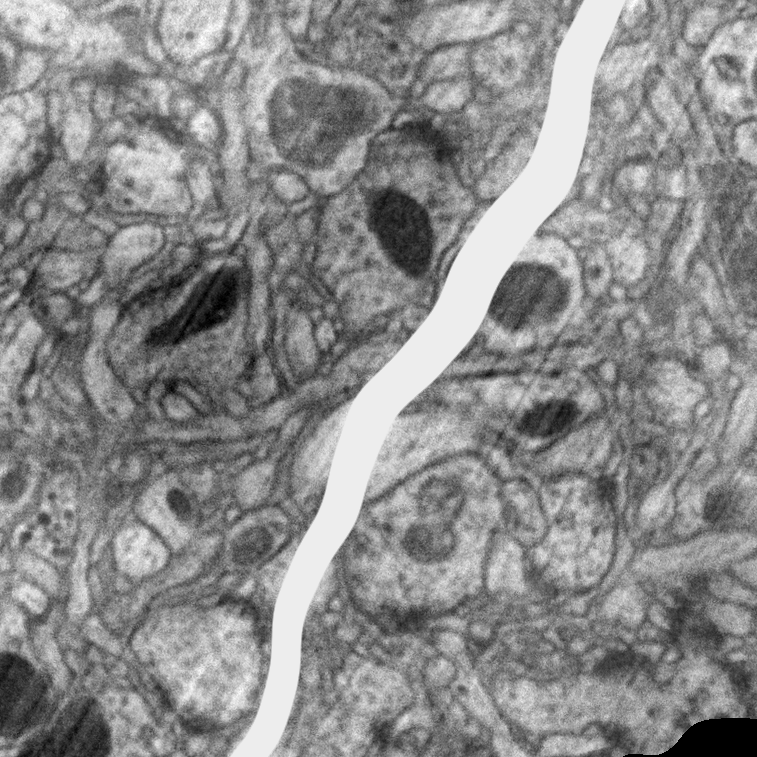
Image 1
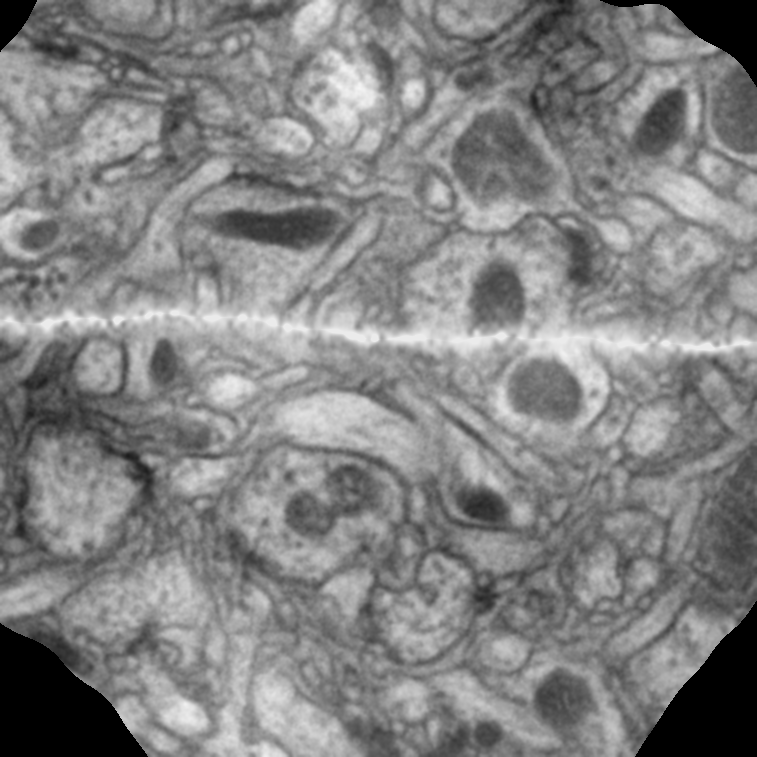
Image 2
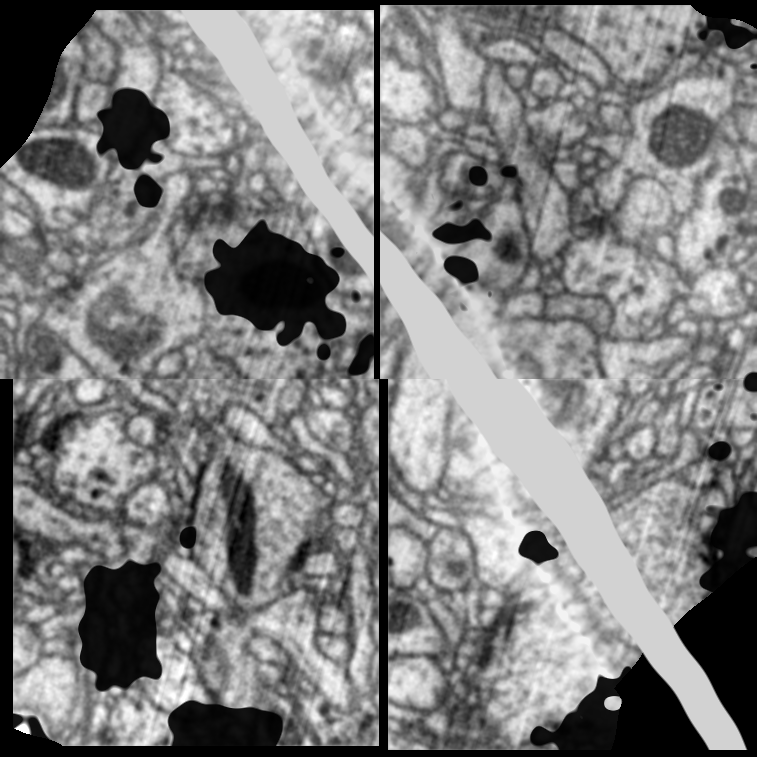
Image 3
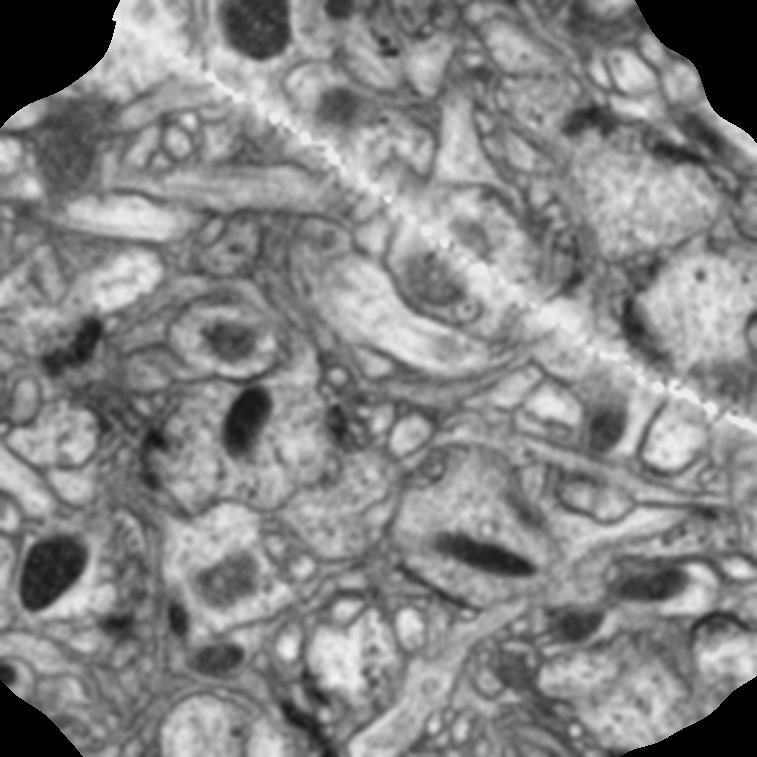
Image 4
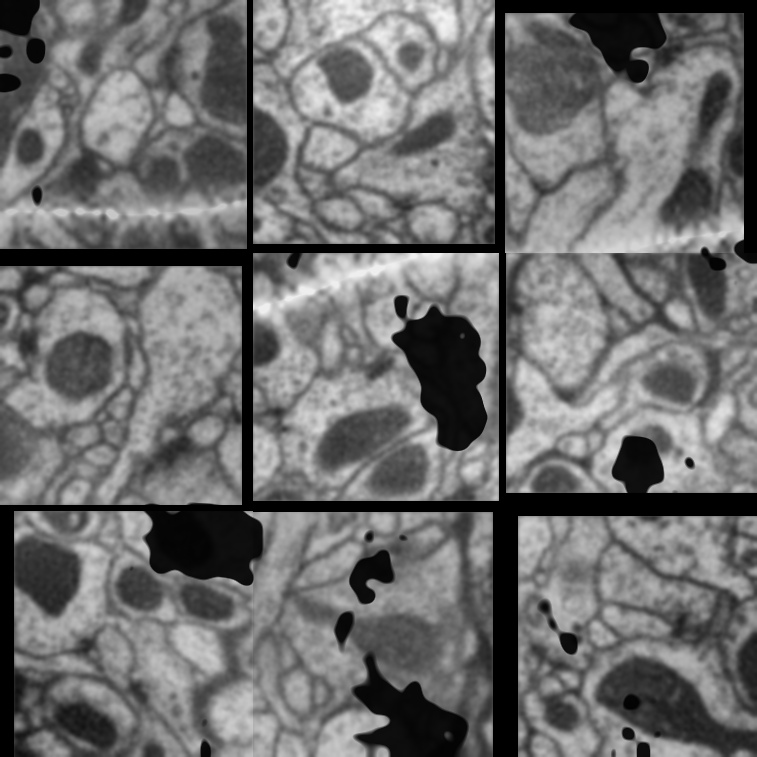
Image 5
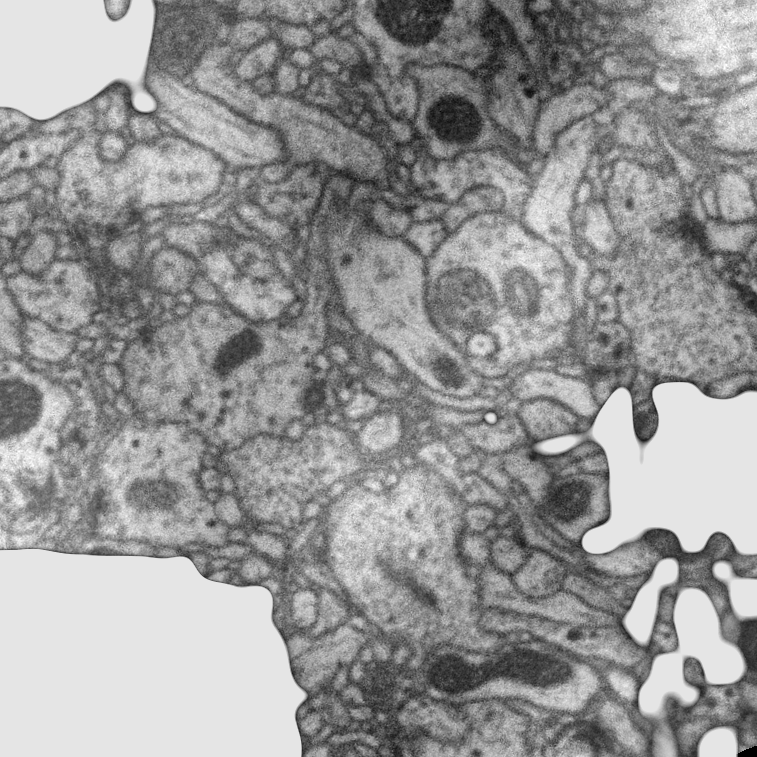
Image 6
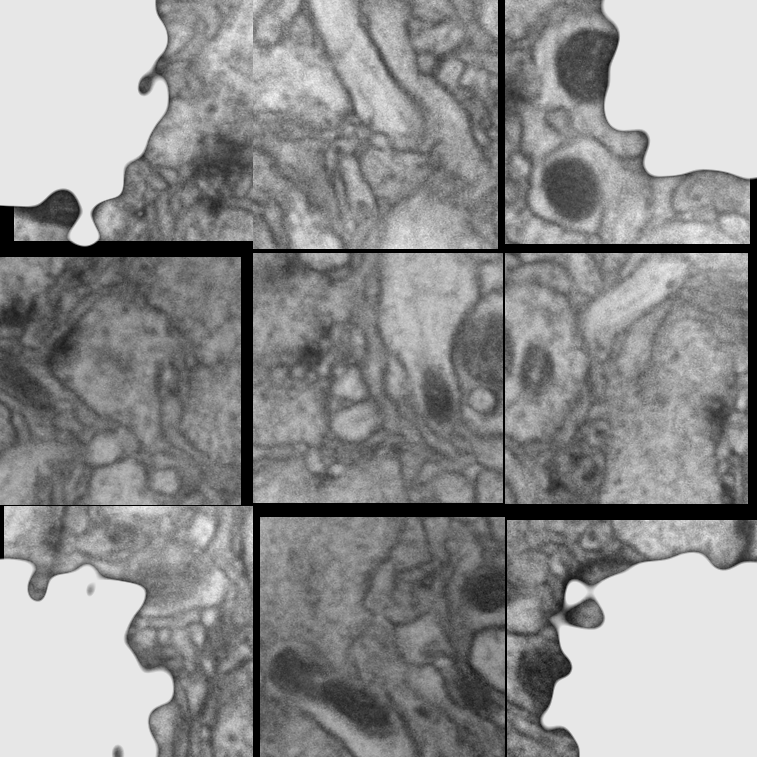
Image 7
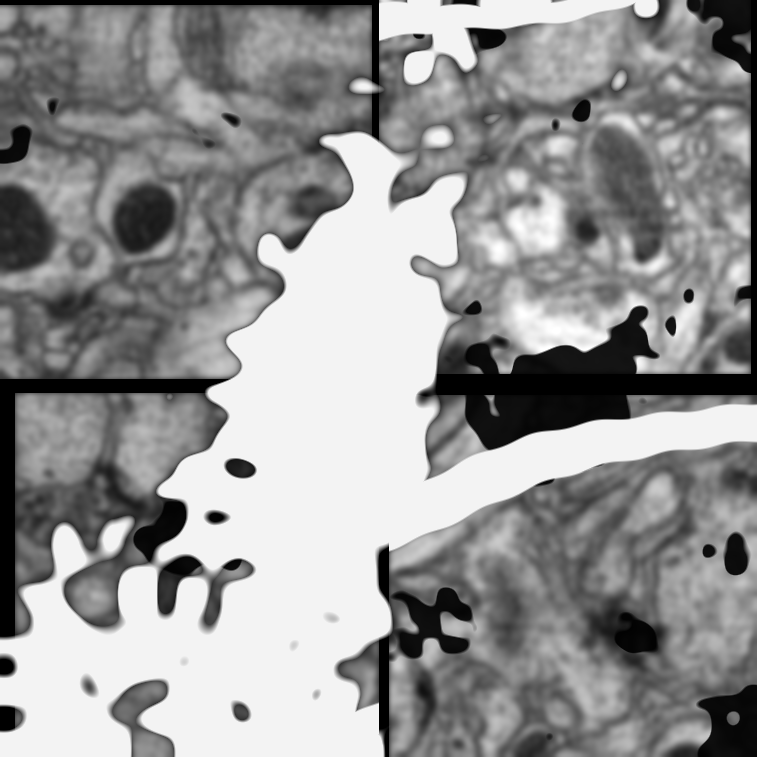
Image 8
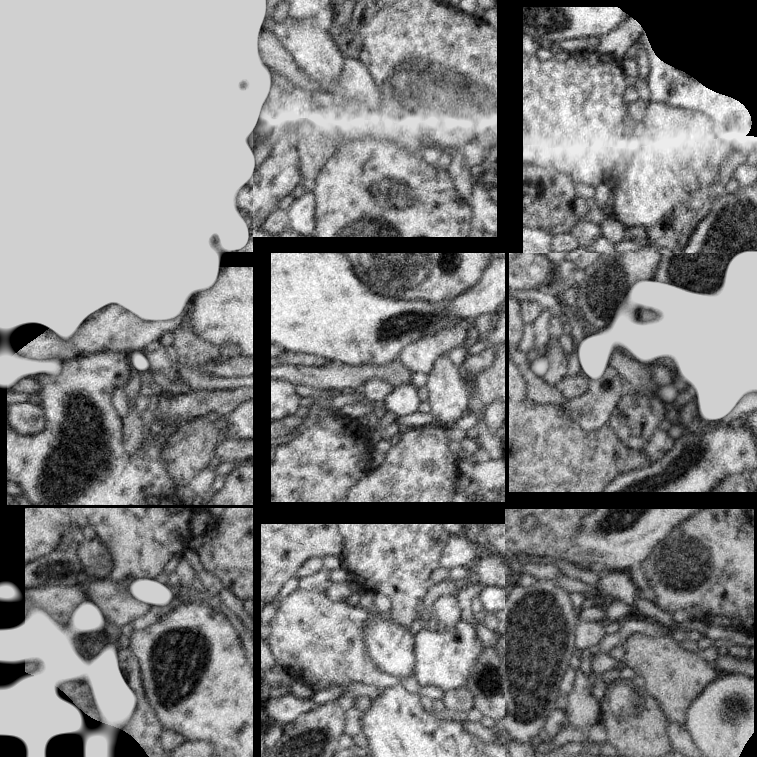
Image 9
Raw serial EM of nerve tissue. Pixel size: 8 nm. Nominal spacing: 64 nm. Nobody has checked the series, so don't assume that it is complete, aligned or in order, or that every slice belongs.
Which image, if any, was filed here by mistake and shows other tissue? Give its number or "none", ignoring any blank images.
5

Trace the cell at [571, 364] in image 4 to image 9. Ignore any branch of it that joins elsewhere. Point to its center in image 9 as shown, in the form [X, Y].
[525, 269]

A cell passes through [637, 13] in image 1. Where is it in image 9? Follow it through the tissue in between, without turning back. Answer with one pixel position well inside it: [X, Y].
[81, 483]

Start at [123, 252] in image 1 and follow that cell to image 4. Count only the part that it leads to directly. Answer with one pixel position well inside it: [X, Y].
[409, 622]

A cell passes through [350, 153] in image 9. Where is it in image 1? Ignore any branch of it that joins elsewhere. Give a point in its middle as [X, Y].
[417, 552]

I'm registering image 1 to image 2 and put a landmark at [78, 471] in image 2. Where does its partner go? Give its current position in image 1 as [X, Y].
[194, 646]

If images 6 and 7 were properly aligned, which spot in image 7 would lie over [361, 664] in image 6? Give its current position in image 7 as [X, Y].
[219, 613]

